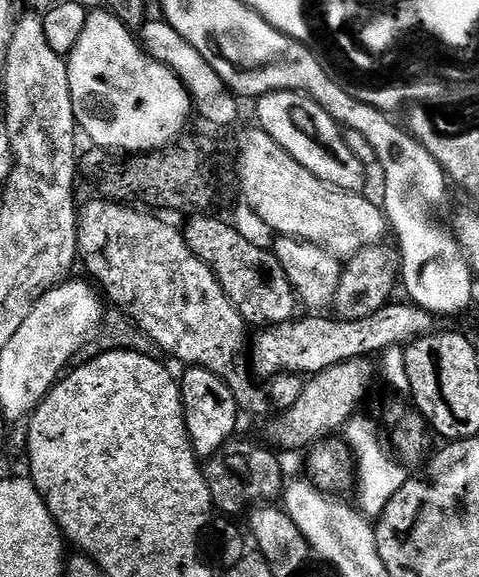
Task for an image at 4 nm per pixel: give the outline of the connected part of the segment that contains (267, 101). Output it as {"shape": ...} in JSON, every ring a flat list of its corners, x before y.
{"shape":[[298,92,264,95,256,105,258,126,311,174,341,191,356,193,365,189,367,167,347,147,340,125,310,96]]}

